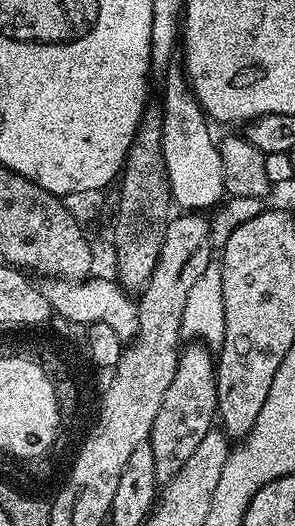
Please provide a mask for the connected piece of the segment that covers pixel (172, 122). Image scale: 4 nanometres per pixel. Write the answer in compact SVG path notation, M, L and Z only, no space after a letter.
M173 58L169 62L167 75L161 81L163 87L163 133L161 150L167 171L167 187L171 189L171 199L183 210L207 210L219 199L224 199L223 167L216 137L211 137L212 125L209 117L199 105L191 81L180 61Z

